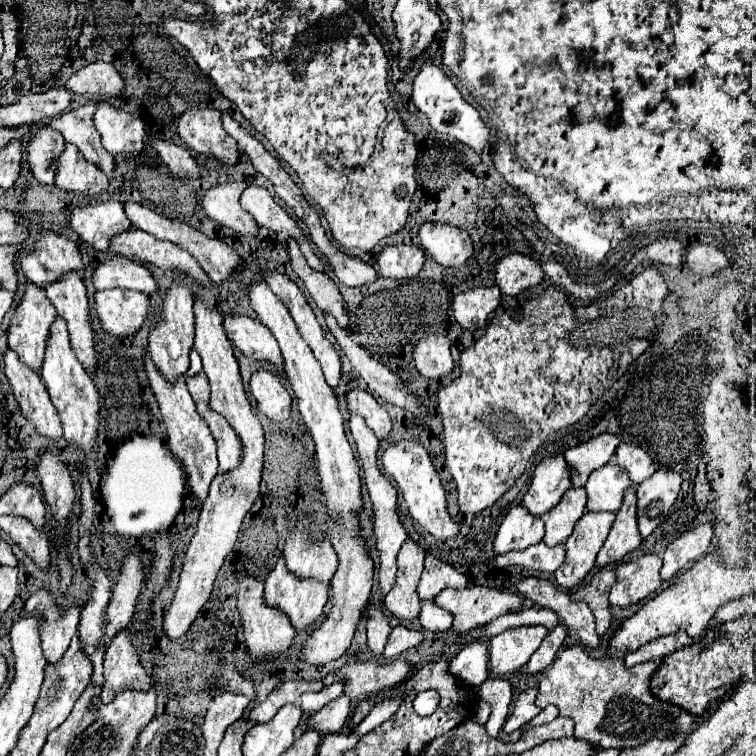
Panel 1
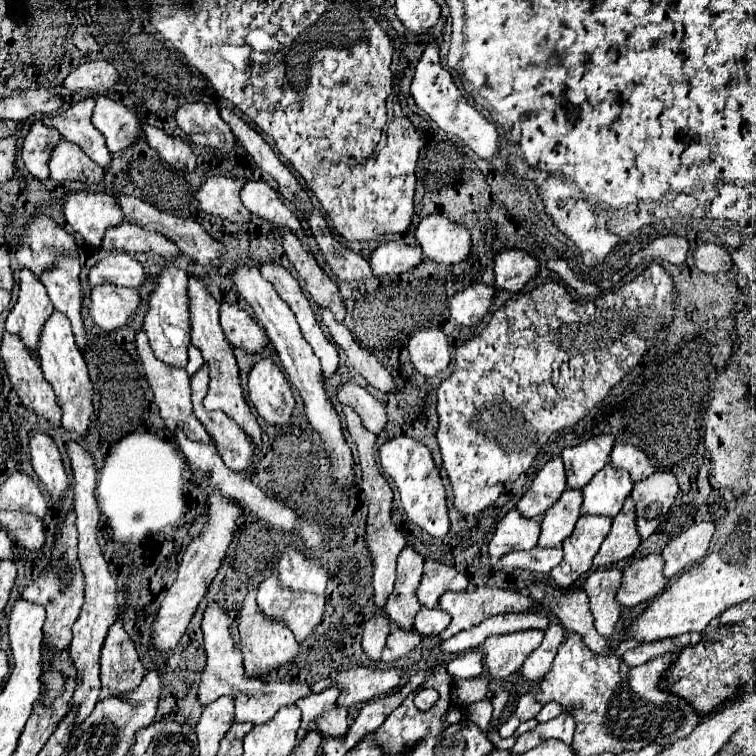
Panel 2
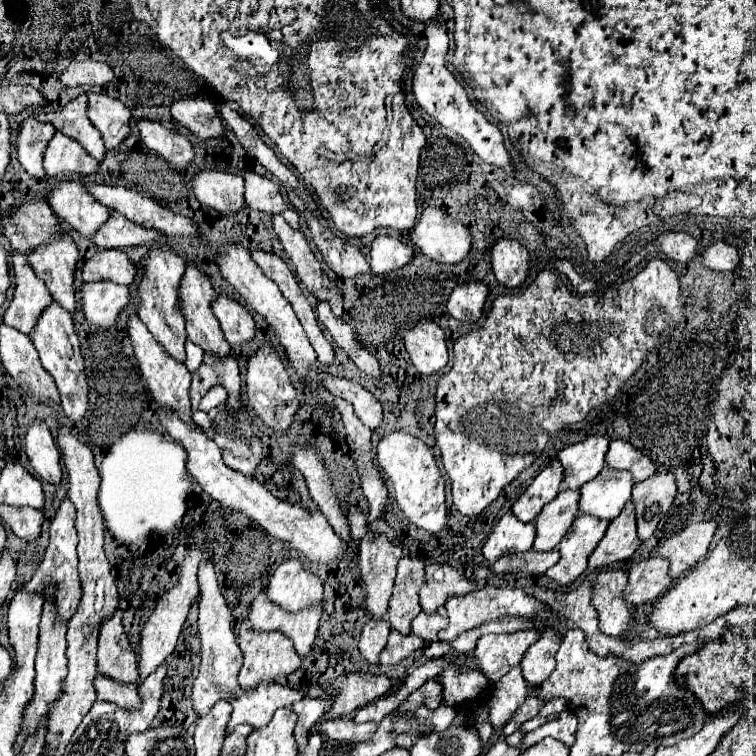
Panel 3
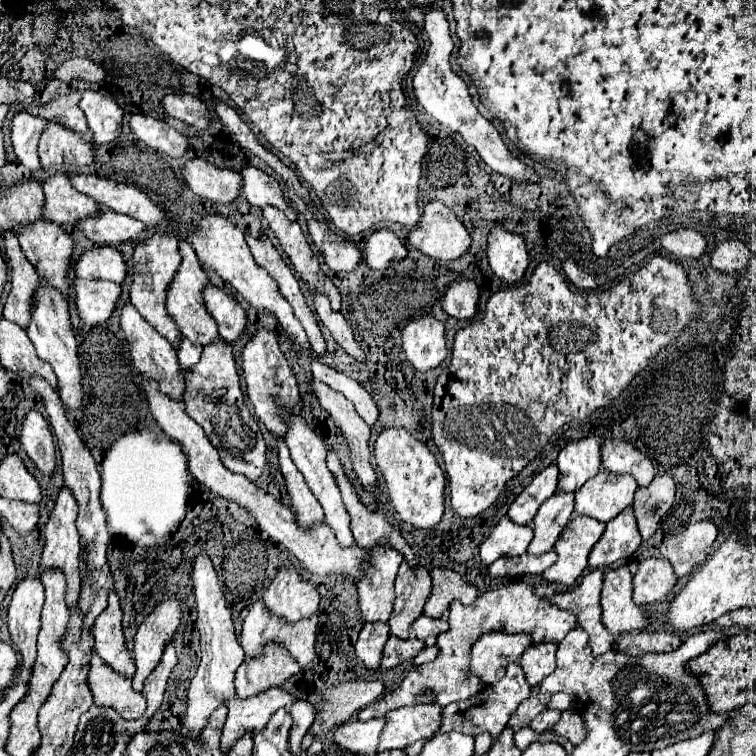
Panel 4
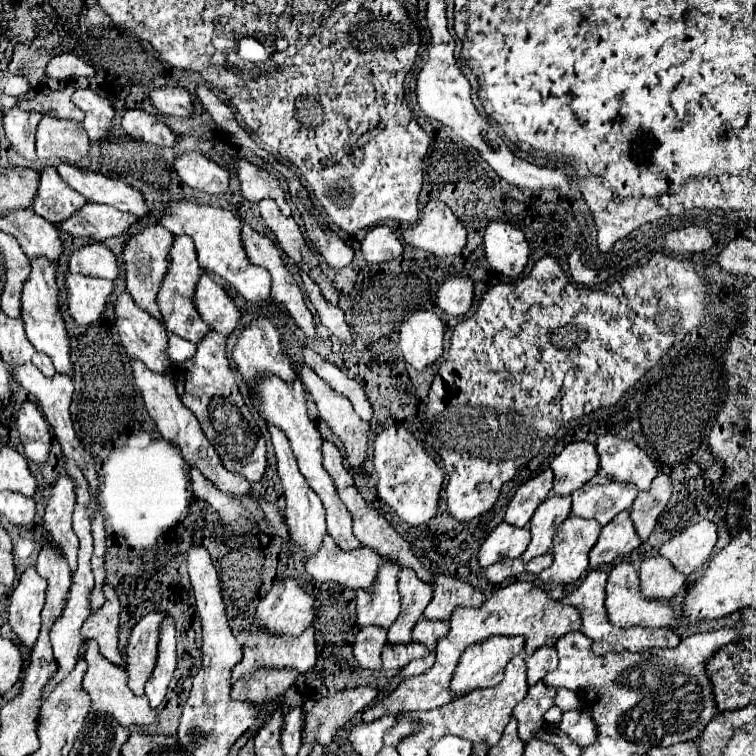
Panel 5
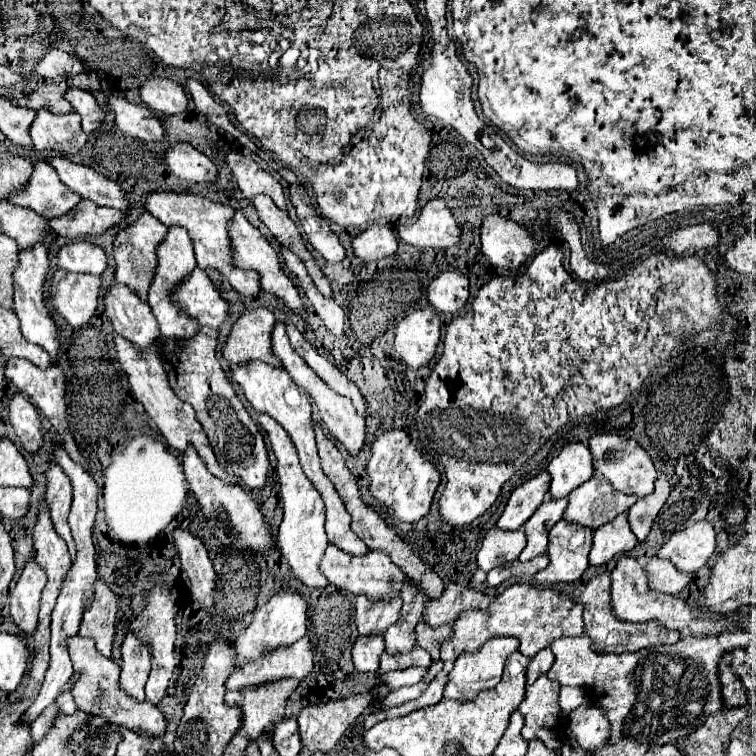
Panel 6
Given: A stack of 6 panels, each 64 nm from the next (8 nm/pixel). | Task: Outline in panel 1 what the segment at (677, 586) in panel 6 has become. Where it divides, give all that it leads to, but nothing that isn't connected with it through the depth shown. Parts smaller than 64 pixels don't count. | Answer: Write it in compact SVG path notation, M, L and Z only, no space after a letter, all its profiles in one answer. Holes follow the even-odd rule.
M644 554L636 560L618 564L614 568L616 582L608 594L610 606L626 608L638 604L640 600L656 592L662 586L660 568L662 568L662 558L656 554Z

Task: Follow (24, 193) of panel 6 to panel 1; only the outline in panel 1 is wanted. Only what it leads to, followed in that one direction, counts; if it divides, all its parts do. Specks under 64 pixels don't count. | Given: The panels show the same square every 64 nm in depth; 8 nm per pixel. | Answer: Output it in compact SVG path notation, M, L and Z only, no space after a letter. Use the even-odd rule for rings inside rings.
M92 202L90 206L82 206L72 212L70 226L82 242L108 252L112 236L130 230L132 222L120 202Z

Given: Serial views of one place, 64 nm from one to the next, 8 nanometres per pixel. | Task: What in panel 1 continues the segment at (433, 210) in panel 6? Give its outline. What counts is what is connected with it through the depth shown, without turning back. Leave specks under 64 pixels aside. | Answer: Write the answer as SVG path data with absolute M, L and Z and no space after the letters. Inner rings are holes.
M426 222L420 228L420 244L442 266L462 266L474 252L468 232L450 226Z

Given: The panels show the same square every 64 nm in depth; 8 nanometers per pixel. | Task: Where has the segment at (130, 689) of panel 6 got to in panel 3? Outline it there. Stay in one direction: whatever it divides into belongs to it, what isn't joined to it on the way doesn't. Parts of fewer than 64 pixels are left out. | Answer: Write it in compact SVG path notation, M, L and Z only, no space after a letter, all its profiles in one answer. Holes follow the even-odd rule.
M190 548L186 558L184 558L184 564L182 564L182 574L180 574L180 580L178 584L166 592L156 610L152 612L152 616L148 618L148 622L144 624L142 628L142 640L140 640L140 680L146 678L156 666L160 666L176 648L176 642L178 642L178 636L182 632L182 626L188 618L188 612L190 612L190 606L196 602L198 594L200 594L200 586L198 586L198 566L200 562L210 562L212 560L212 552L206 548Z

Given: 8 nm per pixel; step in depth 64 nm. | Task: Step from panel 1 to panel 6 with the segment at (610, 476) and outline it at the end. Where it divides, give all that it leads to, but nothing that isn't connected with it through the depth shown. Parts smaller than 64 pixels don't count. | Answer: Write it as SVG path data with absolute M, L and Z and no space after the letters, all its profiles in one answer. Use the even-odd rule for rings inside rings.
M594 474L580 488L572 490L572 494L568 496L568 508L564 512L564 518L568 522L598 528L614 520L618 514L626 512L634 502L634 494L618 492L604 476Z

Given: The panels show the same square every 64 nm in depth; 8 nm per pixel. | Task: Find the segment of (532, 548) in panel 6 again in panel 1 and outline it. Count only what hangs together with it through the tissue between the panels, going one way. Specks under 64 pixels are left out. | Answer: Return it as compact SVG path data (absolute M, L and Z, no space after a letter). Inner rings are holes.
M570 488L562 500L544 516L546 520L546 536L544 544L556 546L564 544L574 530L574 524L582 518L586 510L586 490L584 488Z

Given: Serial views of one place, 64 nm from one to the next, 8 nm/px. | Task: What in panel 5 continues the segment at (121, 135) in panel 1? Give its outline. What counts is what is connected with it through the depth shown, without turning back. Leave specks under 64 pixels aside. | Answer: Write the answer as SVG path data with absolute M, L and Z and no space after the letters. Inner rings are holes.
M76 90L72 96L72 102L86 114L82 126L88 132L90 140L104 140L110 132L112 120L114 120L114 106L108 98L96 94L94 90Z

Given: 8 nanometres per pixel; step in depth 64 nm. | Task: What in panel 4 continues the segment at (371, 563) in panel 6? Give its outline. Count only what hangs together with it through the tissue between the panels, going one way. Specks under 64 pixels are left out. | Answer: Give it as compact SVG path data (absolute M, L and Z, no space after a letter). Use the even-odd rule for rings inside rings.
M144 380L142 382L142 388L146 390L146 396L148 396L148 404L150 404L150 412L152 416L156 418L156 422L160 424L160 428L164 430L166 436L170 436L172 440L176 440L186 458L188 458L188 470L190 474L204 486L208 488L212 494L224 498L224 500L230 500L230 502L236 502L238 506L246 508L258 522L260 530L264 534L268 534L272 540L280 542L282 546L286 546L298 560L300 560L300 566L312 574L336 574L336 576L348 576L352 580L360 580L362 572L360 572L360 564L362 560L366 558L366 550L360 548L360 546L348 546L348 548L342 548L338 542L336 542L336 536L334 532L328 528L326 522L322 524L316 524L314 528L312 526L300 526L296 522L296 514L292 512L290 506L274 500L268 492L264 492L262 488L258 488L254 482L250 482L246 476L242 474L236 474L236 472L228 472L228 468L222 466L220 462L220 456L218 456L218 450L210 444L208 436L204 434L204 430L184 412L182 404L176 404L176 400L164 396L158 392L156 384Z

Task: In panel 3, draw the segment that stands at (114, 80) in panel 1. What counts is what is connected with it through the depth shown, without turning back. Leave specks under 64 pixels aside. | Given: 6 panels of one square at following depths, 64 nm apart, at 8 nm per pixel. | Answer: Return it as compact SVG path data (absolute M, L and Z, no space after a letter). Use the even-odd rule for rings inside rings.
M72 62L68 70L60 76L60 82L64 86L76 88L76 86L104 86L114 80L114 72L104 62Z

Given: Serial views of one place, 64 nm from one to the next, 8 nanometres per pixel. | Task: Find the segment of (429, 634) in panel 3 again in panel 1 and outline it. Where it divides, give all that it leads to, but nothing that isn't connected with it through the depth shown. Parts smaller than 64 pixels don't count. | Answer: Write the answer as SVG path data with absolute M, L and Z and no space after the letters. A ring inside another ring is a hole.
M422 602L420 624L430 632L446 632L452 628L452 614L434 602Z

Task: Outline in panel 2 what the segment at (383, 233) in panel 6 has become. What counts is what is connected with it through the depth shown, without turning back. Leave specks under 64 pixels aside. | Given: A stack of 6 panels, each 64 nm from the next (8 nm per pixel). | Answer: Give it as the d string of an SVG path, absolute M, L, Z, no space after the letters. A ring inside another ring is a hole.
M384 242L372 252L370 264L374 276L390 276L416 268L422 258L424 256L420 246L410 246L404 242Z

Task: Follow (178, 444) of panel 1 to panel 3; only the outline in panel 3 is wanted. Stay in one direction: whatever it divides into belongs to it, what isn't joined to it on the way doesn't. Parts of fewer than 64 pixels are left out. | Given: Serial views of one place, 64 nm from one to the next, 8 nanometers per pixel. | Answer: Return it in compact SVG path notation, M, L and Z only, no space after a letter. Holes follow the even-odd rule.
M136 314L130 316L130 320L128 320L128 332L130 332L130 340L134 346L142 376L148 382L148 388L150 388L154 400L158 402L158 406L164 412L170 412L170 414L176 412L190 428L198 428L192 420L192 410L190 410L190 394L188 394L190 392L190 372L186 370L186 366L172 360L172 356L164 356L164 350L156 344L154 336L144 328L144 324L140 322L140 318Z

